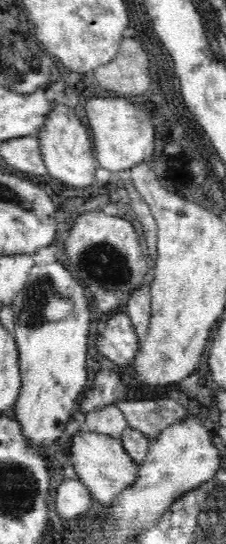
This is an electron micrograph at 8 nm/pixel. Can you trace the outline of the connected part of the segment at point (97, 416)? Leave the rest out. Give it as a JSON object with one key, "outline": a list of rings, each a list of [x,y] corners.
{"outline":[[[112,404],[87,413],[82,431],[95,432],[115,439],[122,439],[122,433],[127,427],[127,419],[123,411],[120,411],[118,406]]]}

